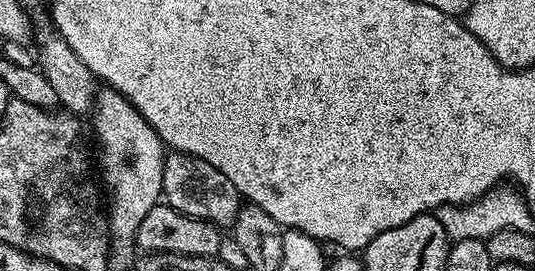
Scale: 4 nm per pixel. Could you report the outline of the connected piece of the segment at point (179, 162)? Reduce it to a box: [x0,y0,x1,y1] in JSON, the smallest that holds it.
[162,152,241,228]

